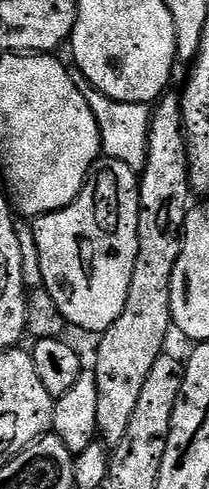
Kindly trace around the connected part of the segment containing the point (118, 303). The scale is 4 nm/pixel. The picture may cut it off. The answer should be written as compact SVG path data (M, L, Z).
M101 157L92 166L82 192L69 206L35 219L36 258L40 261L43 289L53 297L65 323L103 334L122 316L130 280L134 276L134 260L138 256L138 220L140 219L140 180L137 171L122 160Z

